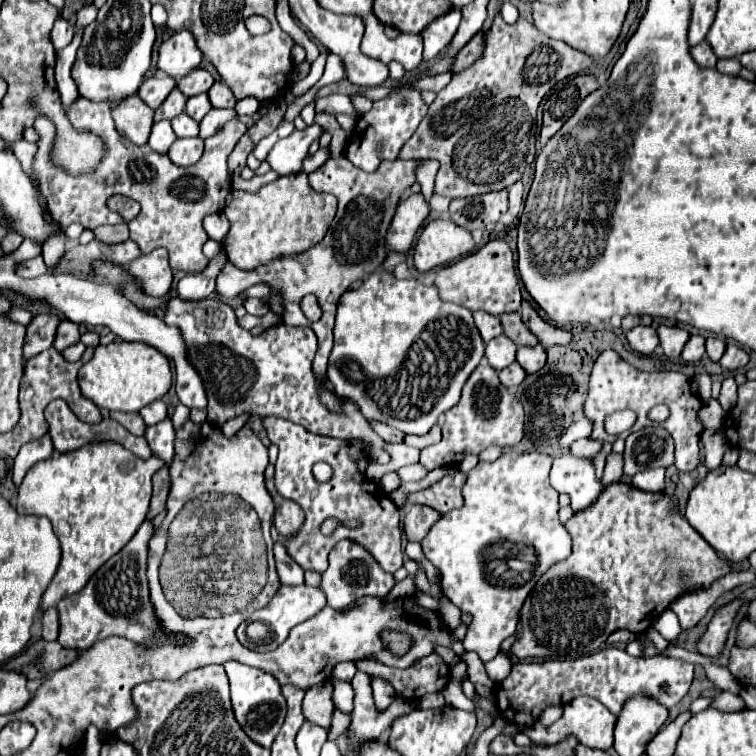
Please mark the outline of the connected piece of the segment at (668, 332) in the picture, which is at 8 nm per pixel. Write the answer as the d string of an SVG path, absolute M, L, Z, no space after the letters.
M661 325L657 331L659 331L659 339L661 339L661 347L665 351L665 357L679 359L681 351L689 339L689 333L685 329L665 327L665 325Z

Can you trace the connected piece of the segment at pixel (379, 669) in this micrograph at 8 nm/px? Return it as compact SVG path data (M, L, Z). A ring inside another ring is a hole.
M437 653L419 659L409 669L385 667L385 665L379 665L377 661L367 661L367 659L359 661L357 667L369 677L381 677L389 681L397 697L403 697L409 701L419 701L419 697L427 693L439 693L441 689L445 689L445 685L451 679L449 667L443 663L443 659Z

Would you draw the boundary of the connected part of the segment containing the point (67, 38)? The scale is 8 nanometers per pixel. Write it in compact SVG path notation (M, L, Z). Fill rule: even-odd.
M63 17L59 21L55 21L55 27L51 31L51 39L53 39L53 45L55 45L57 51L63 49L63 47L67 47L71 43L73 29L71 29L71 25Z

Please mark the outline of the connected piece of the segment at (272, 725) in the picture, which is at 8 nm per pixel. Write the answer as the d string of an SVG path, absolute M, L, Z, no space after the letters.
M227 661L223 667L225 667L229 683L231 683L231 701L233 701L237 721L243 725L243 731L255 743L269 749L287 715L287 703L281 693L279 681L275 677L271 677L271 673L263 673L261 669L247 667L239 661Z

